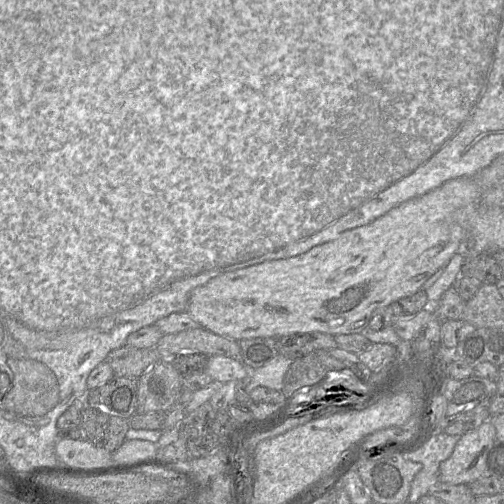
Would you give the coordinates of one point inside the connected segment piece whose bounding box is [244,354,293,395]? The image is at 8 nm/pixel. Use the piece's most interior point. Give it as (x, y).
(271, 374)

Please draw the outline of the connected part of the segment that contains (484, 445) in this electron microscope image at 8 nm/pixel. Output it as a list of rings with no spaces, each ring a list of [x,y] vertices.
[[[489,419],[478,428],[465,431],[451,455],[440,463],[438,479],[452,485],[469,485],[481,477],[493,475],[489,456],[496,444],[496,430]]]

